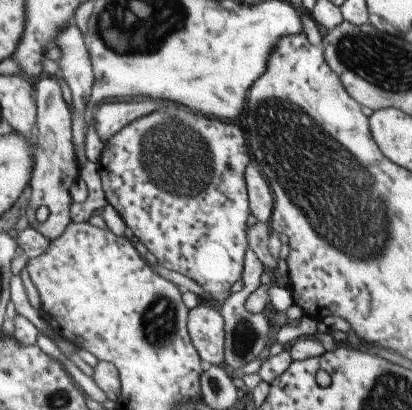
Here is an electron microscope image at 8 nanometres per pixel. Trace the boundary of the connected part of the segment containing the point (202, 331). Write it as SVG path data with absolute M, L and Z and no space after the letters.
M209 304L188 310L186 331L205 366L219 366L224 359L224 328L220 312Z

